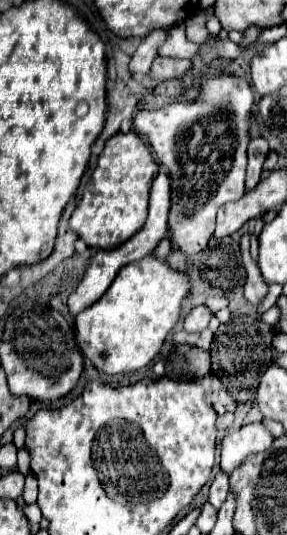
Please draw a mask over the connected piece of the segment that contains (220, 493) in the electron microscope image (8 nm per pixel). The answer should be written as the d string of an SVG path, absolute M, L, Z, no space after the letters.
M218 471L212 485L210 485L208 501L218 509L226 501L226 495L228 495L228 475L224 471Z

